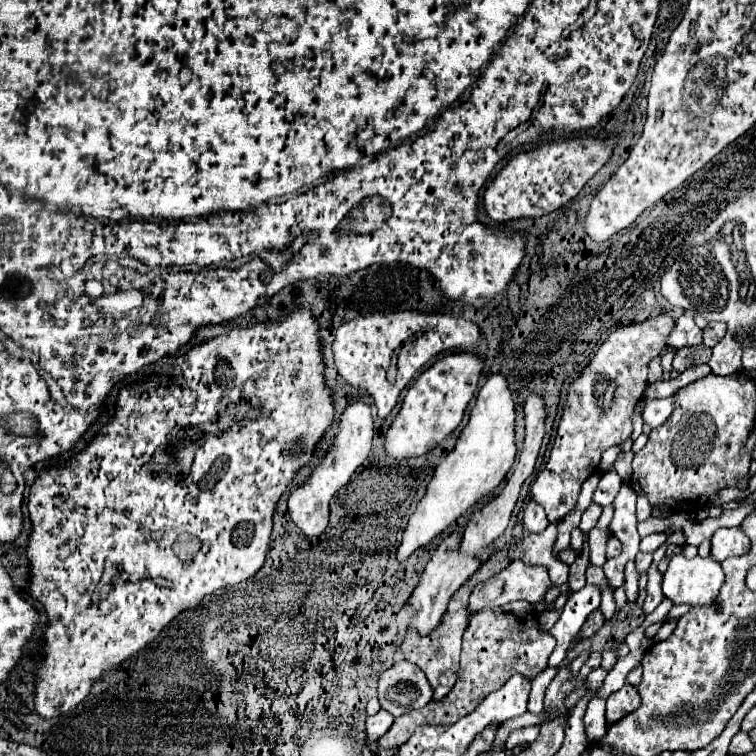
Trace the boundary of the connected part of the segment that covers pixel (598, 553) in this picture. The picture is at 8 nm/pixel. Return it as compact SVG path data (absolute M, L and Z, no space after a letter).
M593 528L589 532L589 564L591 566L603 566L605 564L607 538L609 538L609 532L603 532L599 528Z

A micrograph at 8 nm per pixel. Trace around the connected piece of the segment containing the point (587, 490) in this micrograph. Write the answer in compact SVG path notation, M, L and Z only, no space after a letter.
M594 472L589 479L587 479L581 489L577 504L575 508L569 513L571 514L575 510L586 510L592 503L593 494L597 488L597 485L601 479L601 474L599 472Z

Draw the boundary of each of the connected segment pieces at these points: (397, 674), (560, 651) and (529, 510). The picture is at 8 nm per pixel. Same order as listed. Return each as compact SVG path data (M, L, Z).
M407 660L395 662L381 674L379 680L379 702L381 708L393 716L401 716L415 708L429 704L433 692L431 684L423 676L421 668Z
M585 586L581 590L577 590L565 604L557 624L549 630L549 634L557 640L555 650L549 656L549 668L555 668L561 664L561 660L565 658L571 640L577 636L581 624L585 622L585 618L589 616L589 612L593 612L595 608L599 608L601 602L601 592L597 586Z
M531 500L527 504L525 512L523 512L523 526L525 526L525 530L533 532L533 534L539 534L539 532L543 532L547 528L547 524L549 524L549 520L545 516L543 506L539 506L539 504L535 504Z

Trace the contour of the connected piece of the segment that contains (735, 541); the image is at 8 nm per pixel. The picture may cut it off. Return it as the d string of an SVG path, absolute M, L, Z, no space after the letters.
M721 528L711 538L711 558L717 562L743 556L749 552L749 548L751 542L739 528Z

